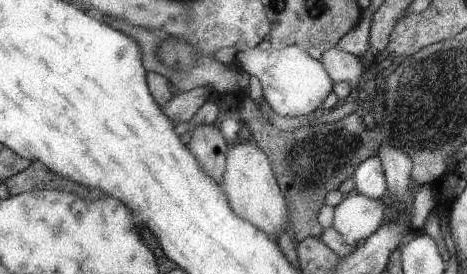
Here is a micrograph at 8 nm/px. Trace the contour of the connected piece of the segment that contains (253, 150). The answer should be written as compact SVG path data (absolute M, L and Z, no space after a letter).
M251 142L230 144L226 156L226 172L221 185L231 208L242 219L251 221L257 228L265 231L272 240L277 241L275 234L279 234L287 222L287 202L281 196L281 190L273 176L269 160L259 146Z

